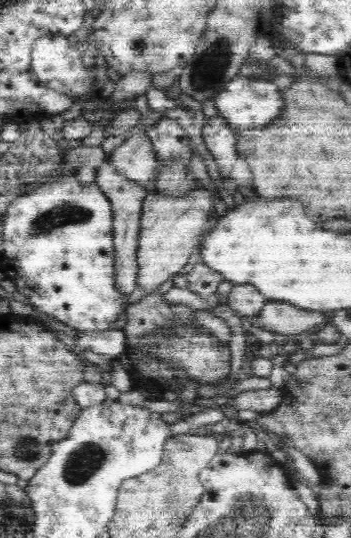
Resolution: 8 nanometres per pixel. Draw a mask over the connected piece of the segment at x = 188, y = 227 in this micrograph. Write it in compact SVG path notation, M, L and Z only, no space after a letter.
M195 189L195 193L185 195L146 195L143 197L143 210L140 220L139 250L137 250L137 286L145 291L155 292L164 282L171 277L178 275L187 265L193 251L197 251L202 234L204 233L203 223L212 217L213 195L209 189Z

